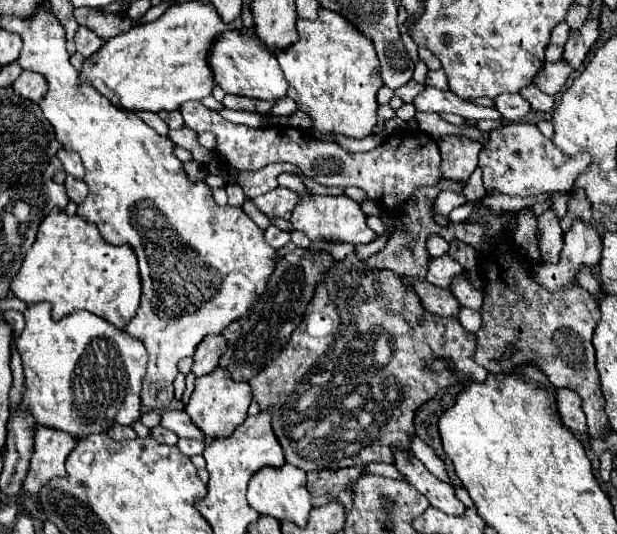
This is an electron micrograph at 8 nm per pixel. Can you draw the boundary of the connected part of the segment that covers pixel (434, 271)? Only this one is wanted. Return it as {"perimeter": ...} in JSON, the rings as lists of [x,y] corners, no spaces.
{"perimeter":[[[440,256],[440,258],[430,258],[430,270],[426,280],[438,288],[450,290],[452,278],[460,276],[464,272],[464,268],[450,256]]]}

